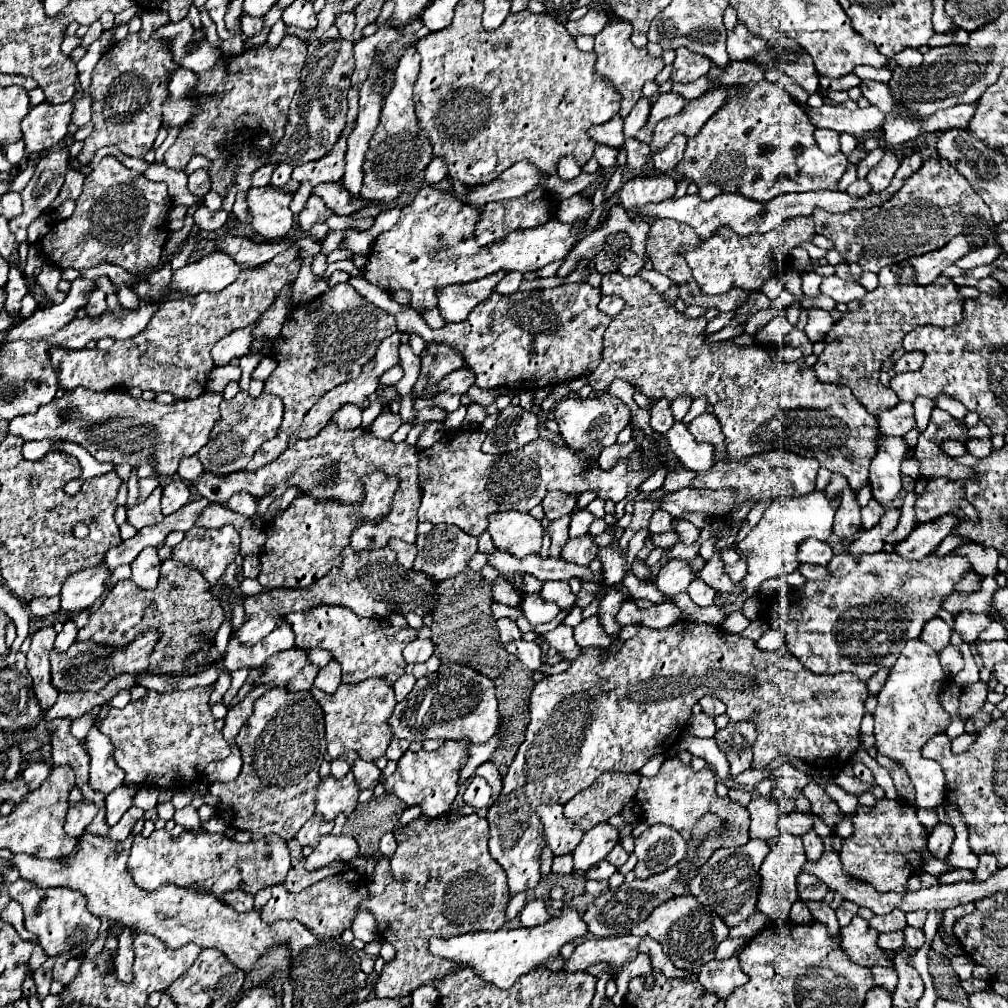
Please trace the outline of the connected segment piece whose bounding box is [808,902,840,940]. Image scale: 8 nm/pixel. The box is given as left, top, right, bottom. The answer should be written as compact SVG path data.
M810 902L808 908L810 908L812 916L814 916L818 922L822 922L822 924L830 930L830 936L836 940L836 938L838 938L838 932L840 932L840 924L838 924L836 912L834 912L828 904L824 904L824 902Z

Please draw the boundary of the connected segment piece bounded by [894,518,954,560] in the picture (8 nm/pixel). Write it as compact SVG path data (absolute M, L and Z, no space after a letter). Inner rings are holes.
M940 518L938 522L928 522L910 532L908 538L898 542L894 546L894 552L908 560L926 558L932 554L932 550L938 548L938 544L952 534L954 530L954 518Z

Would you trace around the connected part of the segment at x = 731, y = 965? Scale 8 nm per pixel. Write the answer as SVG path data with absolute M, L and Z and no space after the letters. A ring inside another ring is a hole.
M734 956L724 962L722 960L708 962L706 966L702 966L698 980L706 990L718 994L718 998L728 998L734 988L748 982L748 976L742 972L740 962Z

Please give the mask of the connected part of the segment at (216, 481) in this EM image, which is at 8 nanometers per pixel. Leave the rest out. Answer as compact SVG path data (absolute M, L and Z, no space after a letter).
M330 422L314 438L298 440L292 448L286 448L268 466L262 466L254 472L242 472L240 470L238 474L222 474L222 476L204 472L198 480L192 482L192 486L200 496L204 496L210 502L218 502L218 504L224 504L232 494L242 492L242 490L260 498L284 482L288 486L300 486L302 494L310 494L316 500L340 500L340 502L356 504L362 500L362 480L360 478L364 474L378 470L378 468L390 476L400 478L400 488L394 494L392 512L378 526L374 526L370 522L362 522L354 530L354 536L350 536L350 540L352 540L350 546L358 552L360 550L372 550L372 548L384 548L392 536L414 544L416 542L416 526L418 526L416 512L420 506L416 448L406 444L406 442L396 444L392 440L376 438L370 432L364 432L360 428L358 430L340 430L334 422Z

